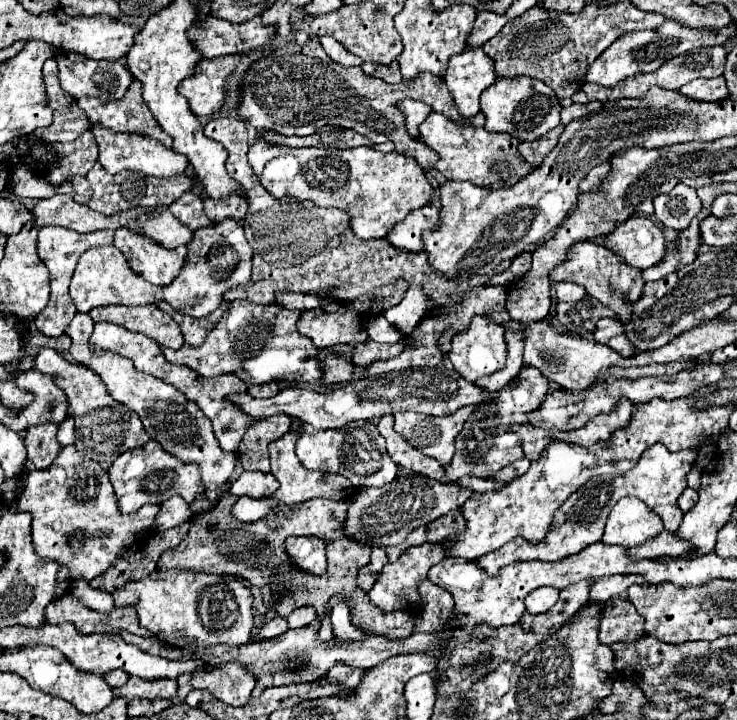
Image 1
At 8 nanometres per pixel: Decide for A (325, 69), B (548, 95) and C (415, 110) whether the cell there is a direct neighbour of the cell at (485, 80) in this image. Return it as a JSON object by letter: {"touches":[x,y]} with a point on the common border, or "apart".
{"A":{"touches":[455,103]},"B":{"touches":[483,91]},"C":"apart"}

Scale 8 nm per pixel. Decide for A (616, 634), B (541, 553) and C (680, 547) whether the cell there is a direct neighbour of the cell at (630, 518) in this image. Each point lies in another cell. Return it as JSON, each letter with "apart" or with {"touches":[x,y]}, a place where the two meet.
{"A":"apart","B":{"touches":[638,499]},"C":{"touches":[645,541]}}

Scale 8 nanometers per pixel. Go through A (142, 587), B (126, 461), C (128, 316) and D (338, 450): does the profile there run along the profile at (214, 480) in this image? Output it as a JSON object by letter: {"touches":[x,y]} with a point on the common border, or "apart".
{"A":"apart","B":{"touches":[182,460]},"C":{"touches":[92,317]},"D":"apart"}

